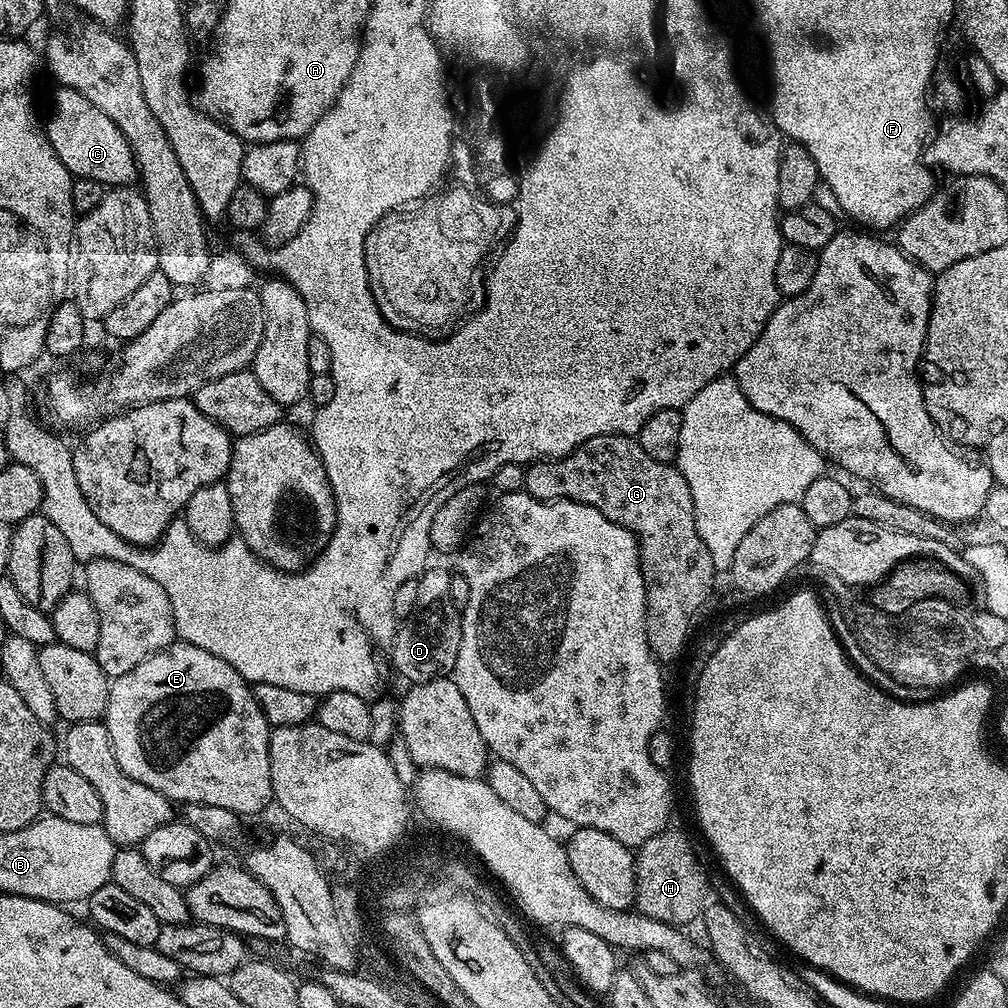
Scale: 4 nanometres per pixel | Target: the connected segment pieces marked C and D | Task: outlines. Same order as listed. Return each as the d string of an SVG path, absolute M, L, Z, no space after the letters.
M57 87L52 96L52 113L46 116L46 131L54 154L62 158L73 177L90 178L105 186L128 186L137 179L136 159L118 126L78 90Z
M429 566L418 577L418 602L410 615L397 627L390 649L390 664L409 685L425 684L447 677L458 662L458 646L462 642L462 612L452 601L452 580L440 568Z

